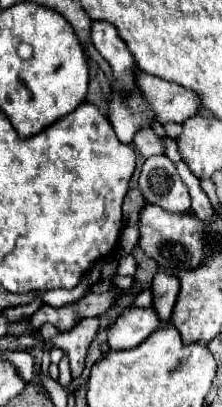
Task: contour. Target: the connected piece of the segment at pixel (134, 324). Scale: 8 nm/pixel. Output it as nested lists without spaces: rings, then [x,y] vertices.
[[[130,307],[108,329],[108,345],[114,351],[132,349],[140,345],[144,339],[148,339],[148,335],[152,335],[160,327],[162,321],[152,307],[150,309]]]

